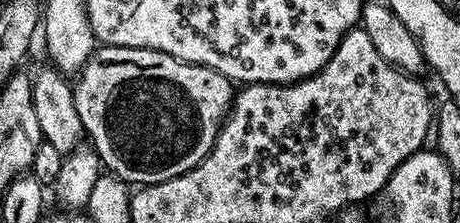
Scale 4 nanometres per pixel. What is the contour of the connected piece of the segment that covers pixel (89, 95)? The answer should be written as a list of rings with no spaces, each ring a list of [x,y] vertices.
[[[102,45],[95,48],[94,54],[90,56],[82,72],[77,74],[72,88],[74,91],[74,102],[76,103],[74,114],[80,119],[88,141],[90,137],[91,142],[89,141],[89,144],[92,146],[94,152],[97,153],[99,162],[105,168],[107,165],[111,169],[107,170],[119,182],[125,183],[130,187],[145,187],[147,185],[155,185],[156,183],[164,183],[168,179],[176,179],[176,175],[184,175],[188,171],[192,171],[192,167],[200,164],[212,151],[214,141],[218,137],[218,132],[222,129],[222,122],[226,120],[226,114],[229,113],[230,107],[234,103],[236,92],[235,82],[230,81],[224,75],[220,75],[220,71],[212,71],[203,65],[193,65],[187,61],[181,61],[173,57],[170,53],[161,53],[155,49],[116,47],[115,45]]]

